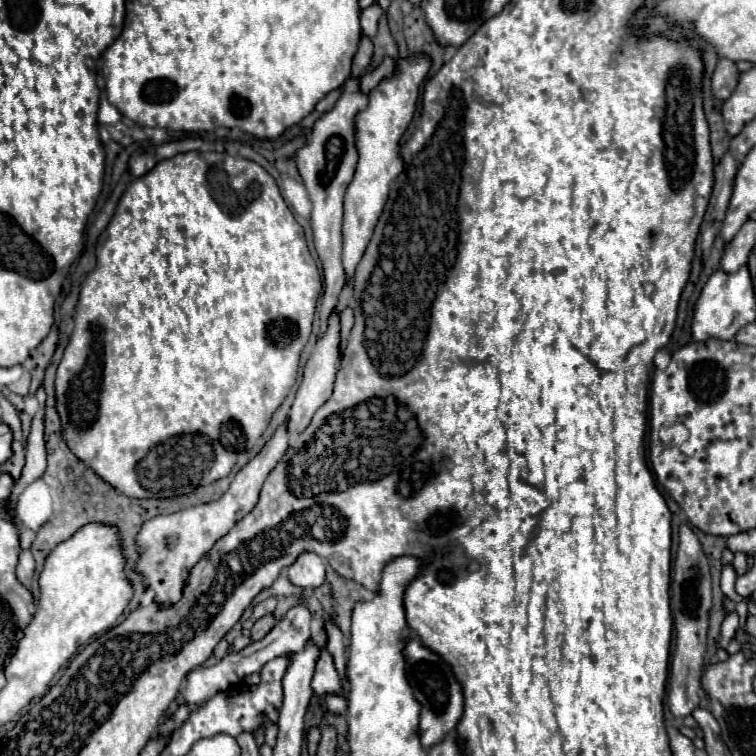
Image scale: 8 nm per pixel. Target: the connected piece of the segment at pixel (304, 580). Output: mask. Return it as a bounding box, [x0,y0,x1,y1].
[289,552,325,588]

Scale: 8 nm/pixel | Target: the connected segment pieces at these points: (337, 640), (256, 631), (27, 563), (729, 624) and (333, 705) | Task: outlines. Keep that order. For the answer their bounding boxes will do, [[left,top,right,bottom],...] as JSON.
[[325,618,347,684],[251,614,277,642],[17,550,35,586],[719,611,739,650],[325,696,347,714]]

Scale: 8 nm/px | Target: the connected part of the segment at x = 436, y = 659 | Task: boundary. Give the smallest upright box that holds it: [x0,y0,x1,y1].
[405,638,463,748]

